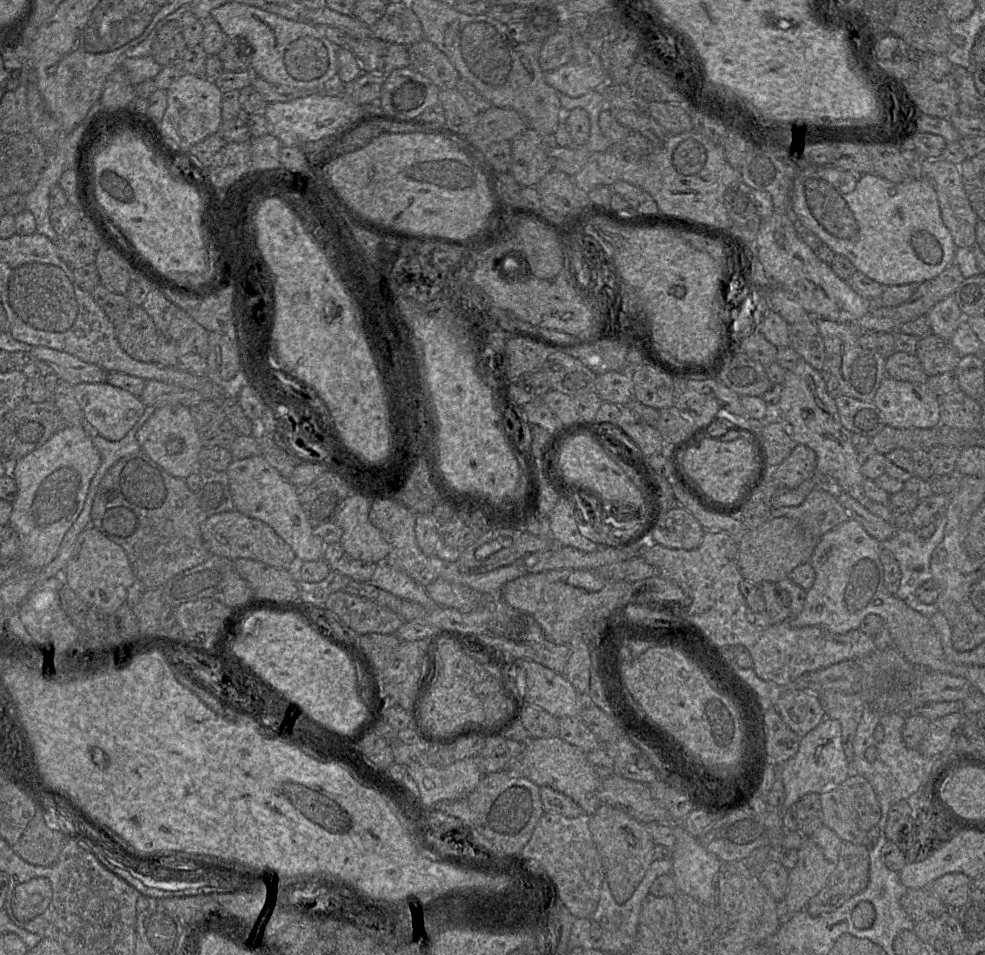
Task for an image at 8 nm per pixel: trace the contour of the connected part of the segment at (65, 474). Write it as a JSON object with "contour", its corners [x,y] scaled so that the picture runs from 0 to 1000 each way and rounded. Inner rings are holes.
{"contour":[[[67,445],[42,468],[10,486],[17,518],[9,550],[21,566],[20,588],[27,595],[44,595],[58,581],[62,568],[79,542],[103,477],[88,446]]]}

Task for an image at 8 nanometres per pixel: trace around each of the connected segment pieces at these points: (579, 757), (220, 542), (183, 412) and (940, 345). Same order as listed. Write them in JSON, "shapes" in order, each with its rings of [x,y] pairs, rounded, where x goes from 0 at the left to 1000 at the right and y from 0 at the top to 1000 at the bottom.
{"shapes":[[[[566,771],[539,773],[534,776],[533,785],[523,794],[515,807],[519,808],[521,813],[531,813],[547,824],[556,823],[572,830],[597,853],[601,853],[609,844],[607,827],[610,816],[598,800],[596,788]]],[[[239,533],[210,541],[204,549],[204,559],[213,580],[235,586],[253,584],[283,596],[299,596],[302,592],[297,575],[273,550]]],[[[168,424],[157,427],[139,452],[139,461],[143,471],[173,497],[188,502],[194,495],[201,494],[201,480],[205,466],[192,426]]],[[[946,348],[933,354],[929,371],[942,395],[970,388],[976,376],[964,356]]]]}

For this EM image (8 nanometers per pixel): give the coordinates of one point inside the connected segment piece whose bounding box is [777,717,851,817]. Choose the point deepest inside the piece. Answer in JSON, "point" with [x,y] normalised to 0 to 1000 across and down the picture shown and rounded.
{"point":[832,800]}

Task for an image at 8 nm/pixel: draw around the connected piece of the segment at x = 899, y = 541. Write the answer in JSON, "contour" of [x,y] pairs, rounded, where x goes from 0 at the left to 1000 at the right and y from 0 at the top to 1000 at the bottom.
{"contour":[[[958,538],[951,540],[950,554],[942,564],[936,564],[931,560],[931,555],[909,554],[908,560],[896,568],[893,568],[894,576],[903,576],[909,583],[915,597],[915,607],[913,616],[909,621],[910,625],[918,629],[924,637],[930,639],[941,647],[945,647],[951,640],[948,632],[938,632],[930,625],[930,618],[940,608],[946,606],[944,598],[944,584],[948,575],[955,569],[958,561],[961,543]]]}

